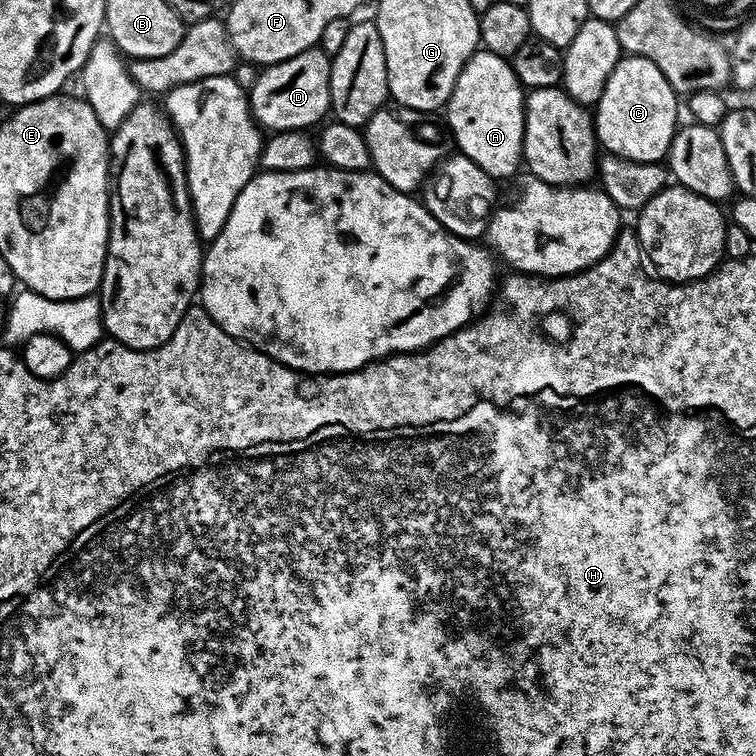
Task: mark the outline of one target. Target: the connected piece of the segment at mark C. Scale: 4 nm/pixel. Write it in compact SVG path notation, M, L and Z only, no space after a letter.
M625 55L614 66L600 100L594 106L599 147L605 153L634 162L661 163L672 148L672 139L678 131L676 100L678 93L654 62L641 56Z

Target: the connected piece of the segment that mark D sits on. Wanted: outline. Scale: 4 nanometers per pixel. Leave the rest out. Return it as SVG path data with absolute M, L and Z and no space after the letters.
M319 46L307 48L294 58L267 65L250 90L252 116L256 123L269 133L308 130L313 127L311 124L319 125L325 119L323 116L329 115L332 106L331 73L332 61Z

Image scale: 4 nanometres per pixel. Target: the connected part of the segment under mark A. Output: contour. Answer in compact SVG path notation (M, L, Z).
M477 50L475 54L462 66L462 74L458 74L458 82L454 82L454 90L446 105L448 112L448 128L456 139L456 144L463 155L470 159L486 174L503 182L507 176L515 174L522 168L524 159L524 101L526 89L520 79L514 74L511 63L505 57Z

